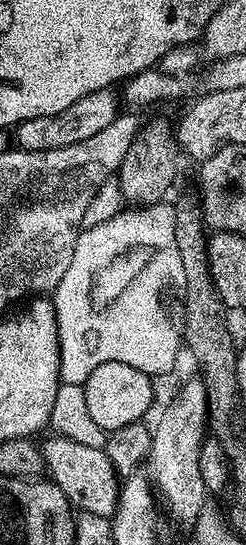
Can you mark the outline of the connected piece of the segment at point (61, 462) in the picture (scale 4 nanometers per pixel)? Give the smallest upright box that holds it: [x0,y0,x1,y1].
[40,433,121,519]

